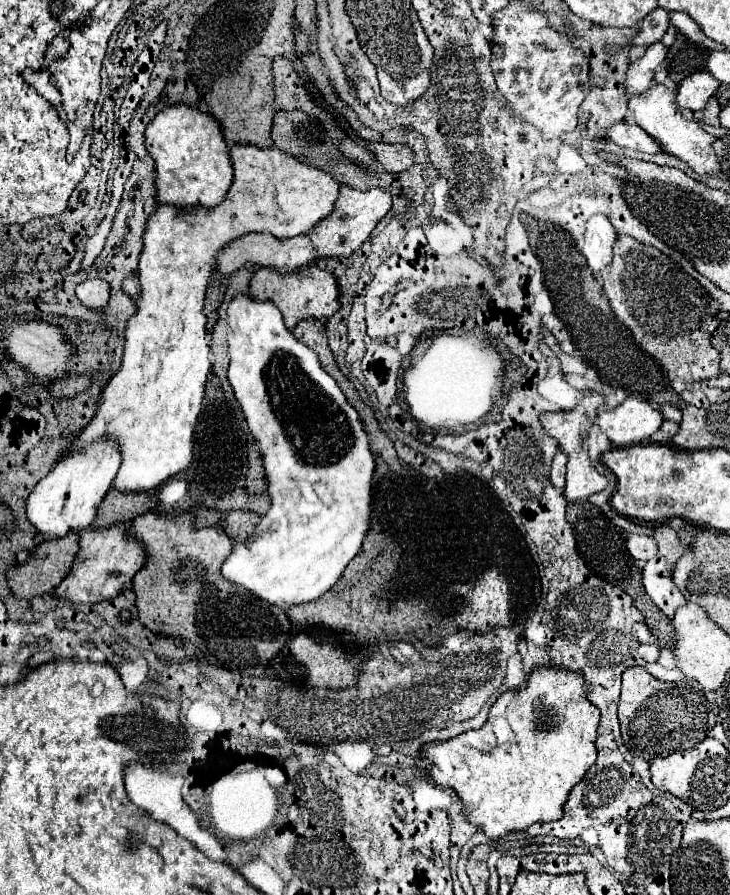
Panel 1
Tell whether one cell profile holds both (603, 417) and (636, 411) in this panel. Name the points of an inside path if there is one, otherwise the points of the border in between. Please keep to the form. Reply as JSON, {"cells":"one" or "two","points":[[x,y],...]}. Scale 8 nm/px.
{"cells":"one","points":[[620,417]]}

